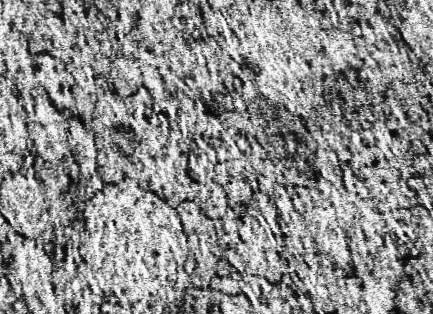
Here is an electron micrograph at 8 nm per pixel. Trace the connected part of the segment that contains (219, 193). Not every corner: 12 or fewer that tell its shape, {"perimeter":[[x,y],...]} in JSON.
{"perimeter":[[220,183],[210,185],[208,217],[226,213],[226,191]]}

